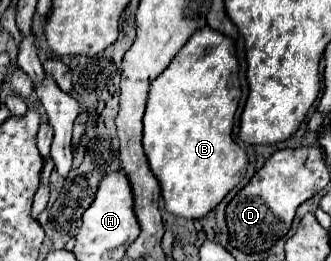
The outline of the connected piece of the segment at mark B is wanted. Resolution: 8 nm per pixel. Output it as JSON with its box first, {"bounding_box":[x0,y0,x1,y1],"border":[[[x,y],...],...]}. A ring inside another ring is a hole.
{"bounding_box":[143,26,247,218],"border":[[[209,26],[197,30],[185,46],[175,54],[171,64],[151,84],[143,128],[143,150],[153,174],[161,184],[161,196],[165,210],[181,218],[203,218],[209,214],[227,192],[239,184],[247,172],[247,152],[239,148],[231,138],[233,116],[241,98],[239,86],[239,62],[235,56],[235,42],[211,30]]]}

